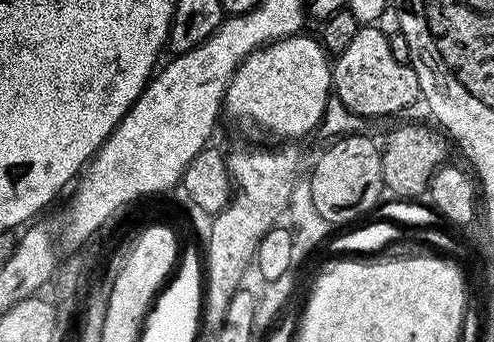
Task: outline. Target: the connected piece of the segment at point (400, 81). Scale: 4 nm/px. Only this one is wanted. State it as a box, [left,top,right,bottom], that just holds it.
[331,25,421,118]

